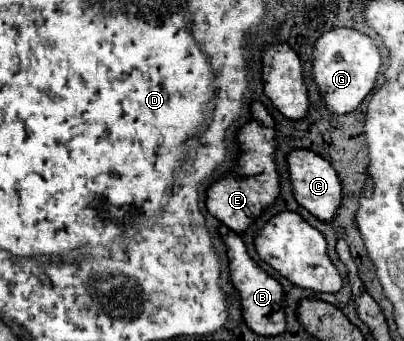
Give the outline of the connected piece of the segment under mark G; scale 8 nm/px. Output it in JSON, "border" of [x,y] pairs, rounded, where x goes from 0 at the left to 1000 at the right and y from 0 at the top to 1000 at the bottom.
{"border":[[[829,82],[804,94],[780,129],[775,229],[800,276],[809,317],[829,334],[874,328],[928,258],[943,188],[943,141],[913,100],[879,82]]]}

